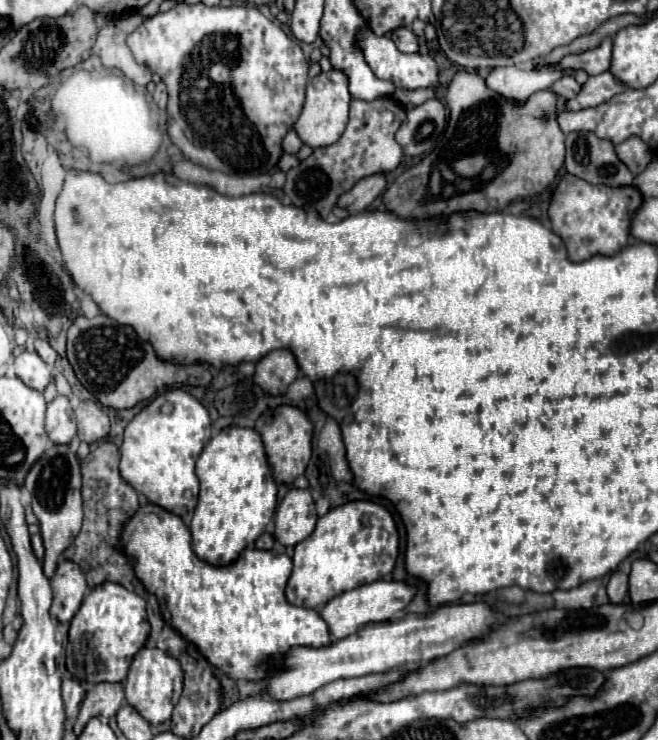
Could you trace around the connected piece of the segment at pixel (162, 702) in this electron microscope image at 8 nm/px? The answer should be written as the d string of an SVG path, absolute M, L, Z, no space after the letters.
M145 646L135 654L125 682L125 698L135 710L139 710L139 714L147 722L161 724L169 720L175 706L173 700L177 702L177 698L181 696L181 688L183 688L183 670L179 662L173 656L169 656L165 650Z

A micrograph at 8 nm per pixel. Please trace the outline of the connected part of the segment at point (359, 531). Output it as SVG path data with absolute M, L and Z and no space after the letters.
M359 500L337 506L317 520L311 536L295 546L293 572L287 582L287 600L301 608L321 608L333 596L391 574L399 550L393 516L375 502Z

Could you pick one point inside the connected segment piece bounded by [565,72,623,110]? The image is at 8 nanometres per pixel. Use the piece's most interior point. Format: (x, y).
(598, 89)

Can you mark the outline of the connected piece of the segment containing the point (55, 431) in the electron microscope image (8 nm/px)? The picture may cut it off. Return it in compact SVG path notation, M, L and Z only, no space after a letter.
M57 396L47 404L45 428L55 444L69 444L75 438L75 418L67 396Z

